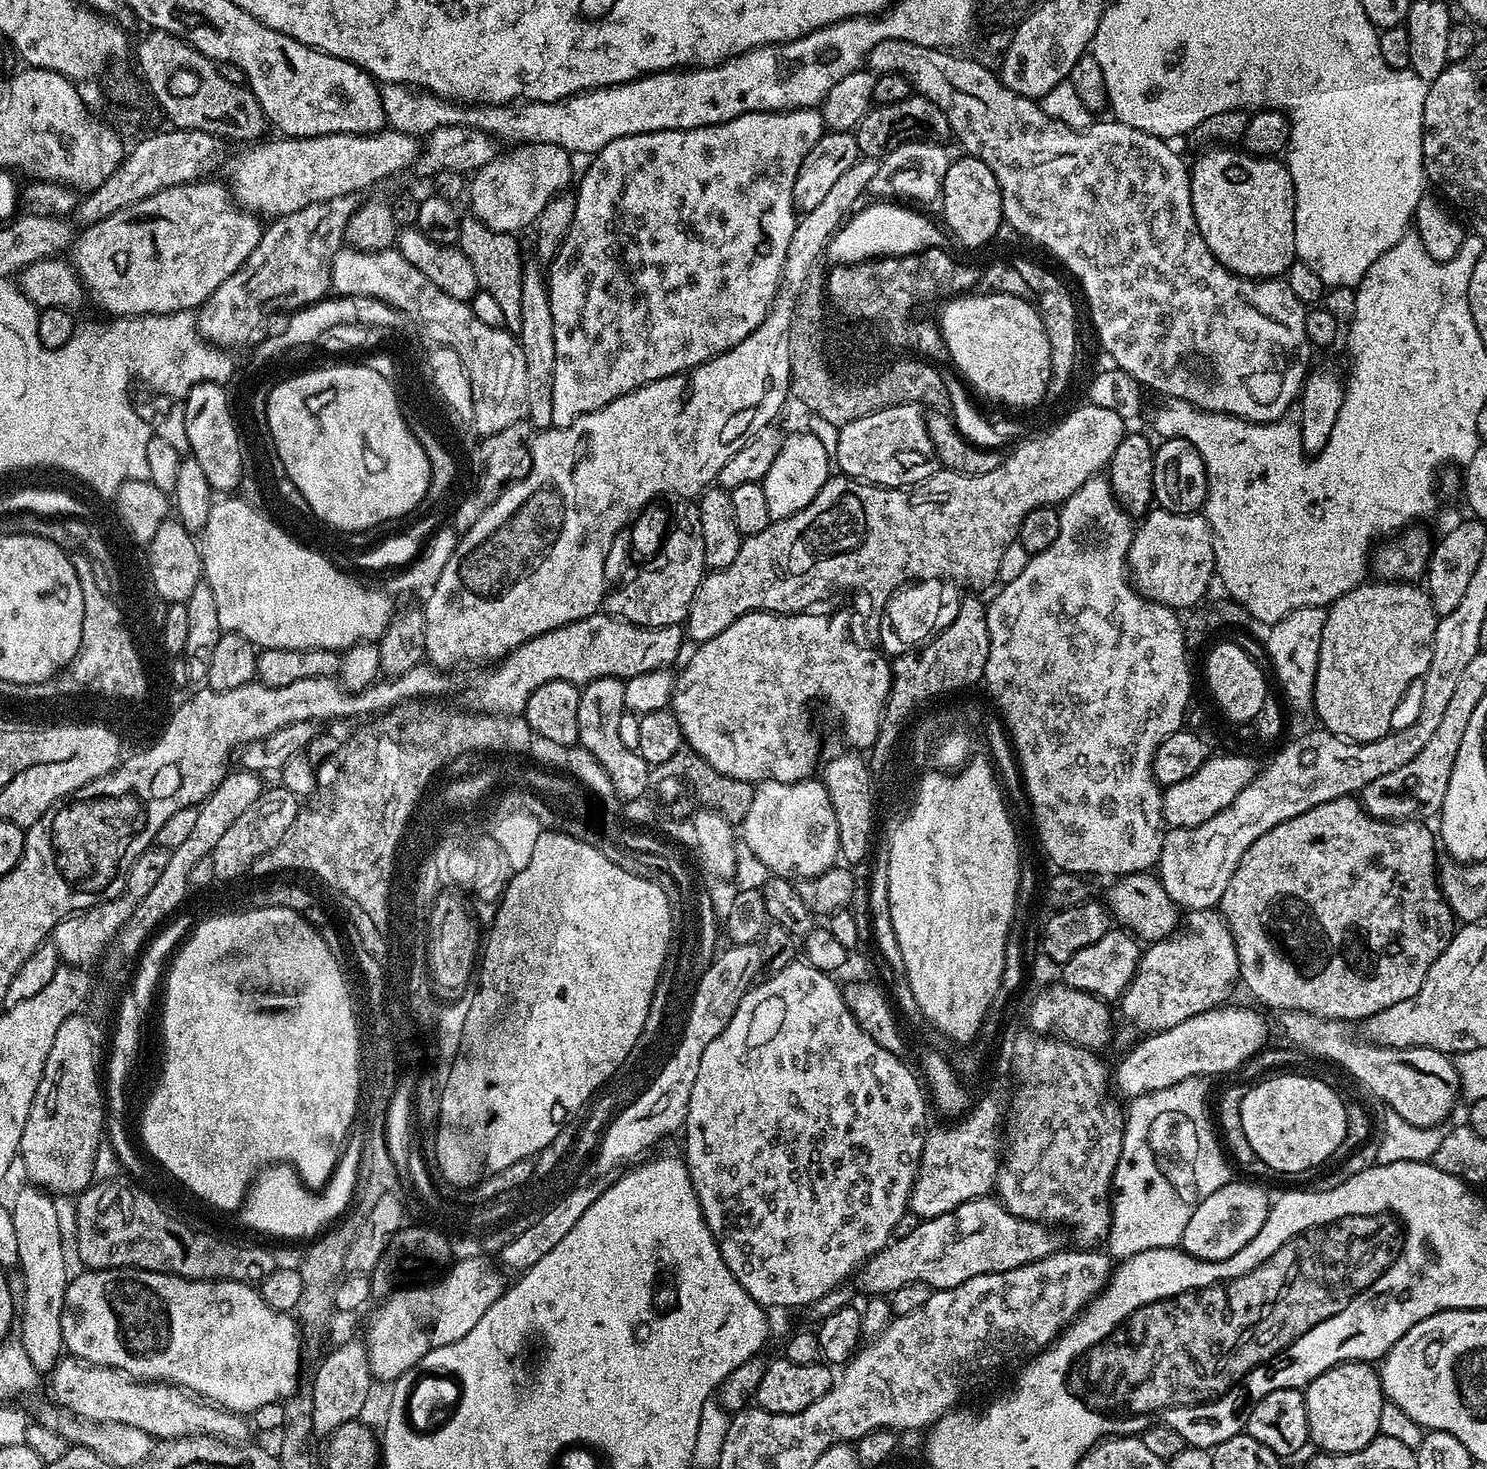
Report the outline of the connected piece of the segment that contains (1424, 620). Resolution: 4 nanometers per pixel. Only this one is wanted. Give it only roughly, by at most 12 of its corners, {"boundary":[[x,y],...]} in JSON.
{"boundary":[[1412,582],[1327,609],[1323,731],[1374,742],[1432,661],[1438,617]]}

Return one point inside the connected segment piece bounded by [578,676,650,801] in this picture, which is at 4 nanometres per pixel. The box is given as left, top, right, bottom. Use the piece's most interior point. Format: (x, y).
(601, 707)

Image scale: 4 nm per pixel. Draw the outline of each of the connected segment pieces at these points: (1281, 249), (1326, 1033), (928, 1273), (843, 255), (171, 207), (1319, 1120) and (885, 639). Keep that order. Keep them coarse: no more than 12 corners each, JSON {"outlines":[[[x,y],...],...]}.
{"outlines":[[[1228,146],[1190,164],[1206,246],[1234,276],[1296,260],[1287,163]],[[1280,1012],[1289,1045],[1435,1128],[1461,1095],[1451,1055],[1387,1048],[1342,1020]],[[971,1200],[876,1252],[860,1288],[887,1297],[1038,1262],[1047,1224]],[[859,209],[827,246],[831,263],[916,255],[945,245],[924,215]],[[212,178],[85,227],[74,267],[112,318],[192,312],[261,221]],[[1272,1074],[1242,1098],[1253,1157],[1304,1172],[1340,1152],[1324,1080]],[[951,580],[906,582],[876,624],[894,658],[954,622]]]}

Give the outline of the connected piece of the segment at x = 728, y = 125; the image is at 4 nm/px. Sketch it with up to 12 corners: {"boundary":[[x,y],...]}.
{"boundary":[[816,108],[614,138],[546,272],[553,428],[767,319]]}

